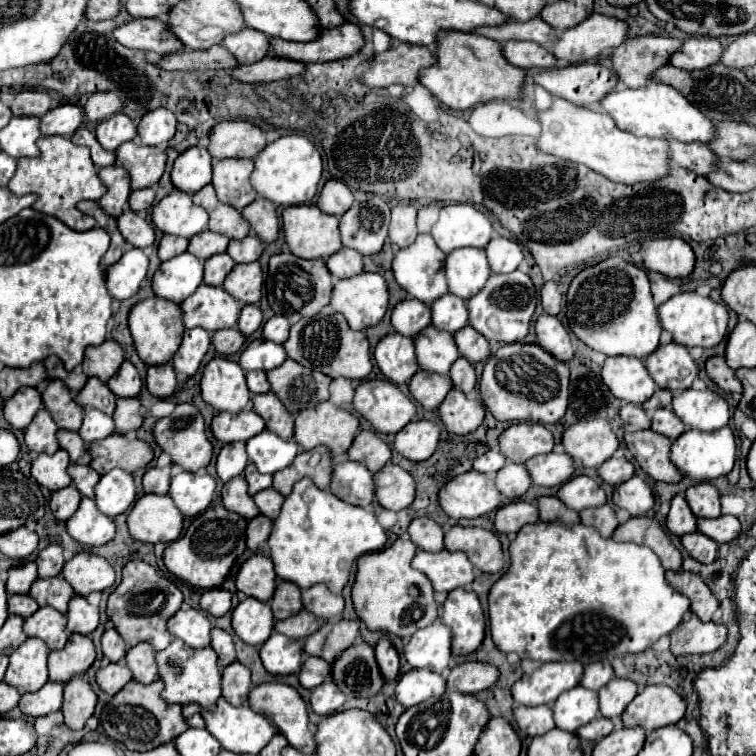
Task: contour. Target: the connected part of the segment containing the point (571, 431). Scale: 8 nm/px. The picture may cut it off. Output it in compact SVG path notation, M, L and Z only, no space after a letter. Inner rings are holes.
M593 418L579 420L577 424L569 426L561 444L575 462L581 460L581 464L587 468L599 468L615 454L619 440L607 420Z

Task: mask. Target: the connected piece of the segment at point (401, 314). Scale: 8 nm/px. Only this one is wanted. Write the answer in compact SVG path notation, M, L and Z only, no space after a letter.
M415 298L403 300L393 308L391 324L399 334L415 338L423 328L431 324L431 310Z

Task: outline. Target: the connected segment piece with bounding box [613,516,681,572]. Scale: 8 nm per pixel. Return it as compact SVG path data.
M639 516L627 520L613 532L613 540L649 546L659 556L665 570L673 570L673 572L681 570L681 552L673 550L671 540L667 538L665 530L659 526L655 518Z

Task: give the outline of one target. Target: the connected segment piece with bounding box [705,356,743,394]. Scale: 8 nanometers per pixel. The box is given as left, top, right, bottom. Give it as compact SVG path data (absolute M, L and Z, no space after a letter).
M713 356L707 360L705 364L705 370L707 370L707 376L725 392L741 392L741 382L735 378L735 372L725 364L725 358L723 356Z

